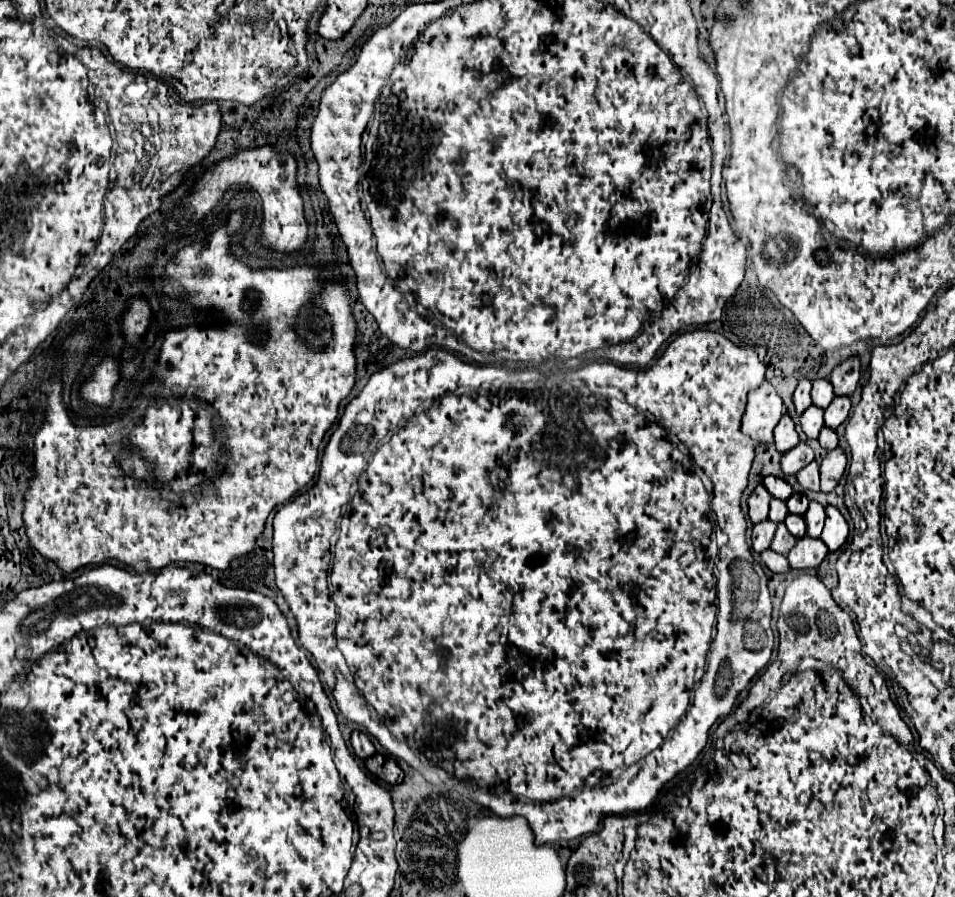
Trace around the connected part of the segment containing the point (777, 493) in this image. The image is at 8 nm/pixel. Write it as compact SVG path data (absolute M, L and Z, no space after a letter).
M768 475L764 477L764 485L766 489L772 493L772 497L778 497L782 501L786 501L794 491L790 487L790 483L784 479L784 477L774 477L774 475Z

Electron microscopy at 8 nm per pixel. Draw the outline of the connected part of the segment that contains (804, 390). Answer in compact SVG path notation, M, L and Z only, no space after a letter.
M802 379L794 391L794 405L796 405L796 413L800 415L802 409L806 409L808 405L812 405L810 399L810 389L812 389L812 381L810 379Z

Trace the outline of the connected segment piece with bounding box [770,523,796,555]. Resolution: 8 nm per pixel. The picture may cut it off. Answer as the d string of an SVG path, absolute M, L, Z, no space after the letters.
M782 523L782 525L778 525L778 529L776 529L776 535L774 535L774 539L772 539L772 549L774 551L778 551L778 553L782 553L782 555L786 555L792 547L794 547L794 543L796 543L796 537L786 529L786 525Z

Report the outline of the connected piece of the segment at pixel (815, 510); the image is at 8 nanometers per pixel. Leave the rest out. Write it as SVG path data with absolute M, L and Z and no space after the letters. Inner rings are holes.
M810 501L810 507L804 513L804 519L806 519L806 525L808 525L808 535L810 537L820 537L822 527L824 527L824 519L826 519L824 507L818 501Z

